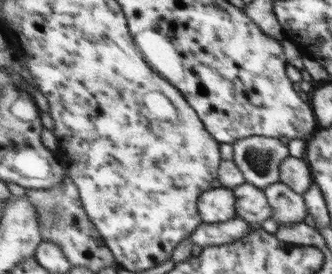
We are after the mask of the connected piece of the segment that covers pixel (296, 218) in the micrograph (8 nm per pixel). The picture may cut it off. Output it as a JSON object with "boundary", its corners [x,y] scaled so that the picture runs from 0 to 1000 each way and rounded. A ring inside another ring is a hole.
{"boundary":[[[849,661],[804,675],[792,690],[810,748],[819,755],[819,792],[837,821],[873,821],[913,810],[928,785],[913,715],[886,701]]]}

